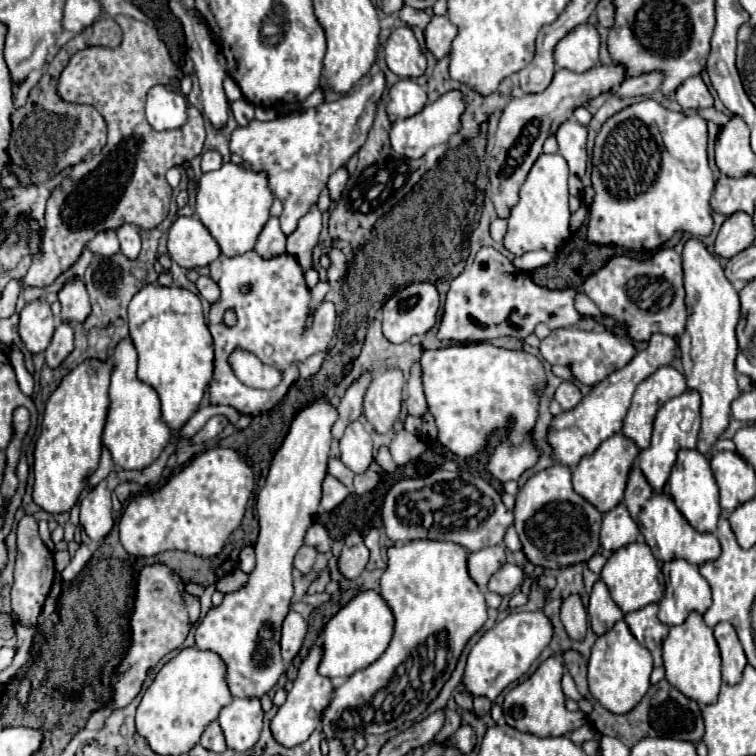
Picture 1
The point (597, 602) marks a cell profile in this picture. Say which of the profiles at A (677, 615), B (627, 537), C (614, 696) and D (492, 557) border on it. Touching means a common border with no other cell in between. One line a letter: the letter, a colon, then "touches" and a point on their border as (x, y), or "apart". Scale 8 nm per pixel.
A: apart
B: apart
C: touches (611, 628)
D: apart

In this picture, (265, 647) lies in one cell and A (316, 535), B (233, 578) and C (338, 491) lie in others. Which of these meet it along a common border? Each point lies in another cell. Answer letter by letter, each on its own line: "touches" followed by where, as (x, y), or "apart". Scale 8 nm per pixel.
A: touches (308, 529)
B: touches (240, 587)
C: touches (320, 493)

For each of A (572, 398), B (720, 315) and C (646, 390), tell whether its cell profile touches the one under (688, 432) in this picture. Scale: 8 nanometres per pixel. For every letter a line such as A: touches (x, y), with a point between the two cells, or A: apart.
A: apart
B: touches (700, 416)
C: touches (655, 416)

